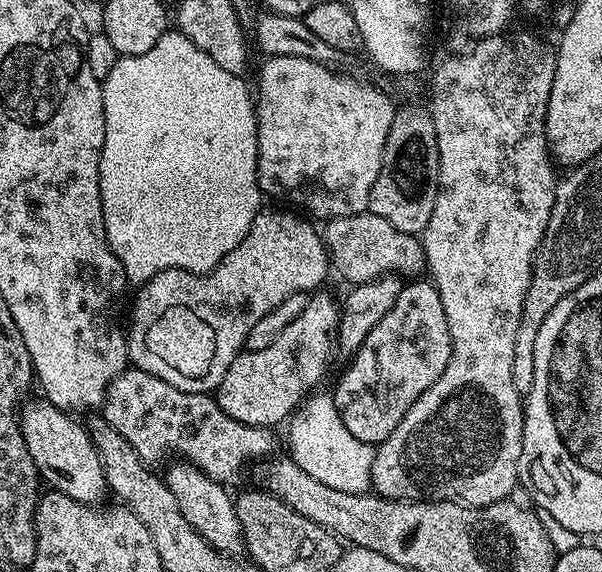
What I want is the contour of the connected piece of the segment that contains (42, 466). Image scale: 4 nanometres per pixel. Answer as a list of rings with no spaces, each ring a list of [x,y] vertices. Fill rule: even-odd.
[[[47,399],[39,400],[29,400],[21,408],[18,420],[30,459],[34,459],[34,467],[40,472],[43,484],[83,505],[99,506],[109,488],[91,432],[83,429],[75,416],[54,407]]]

